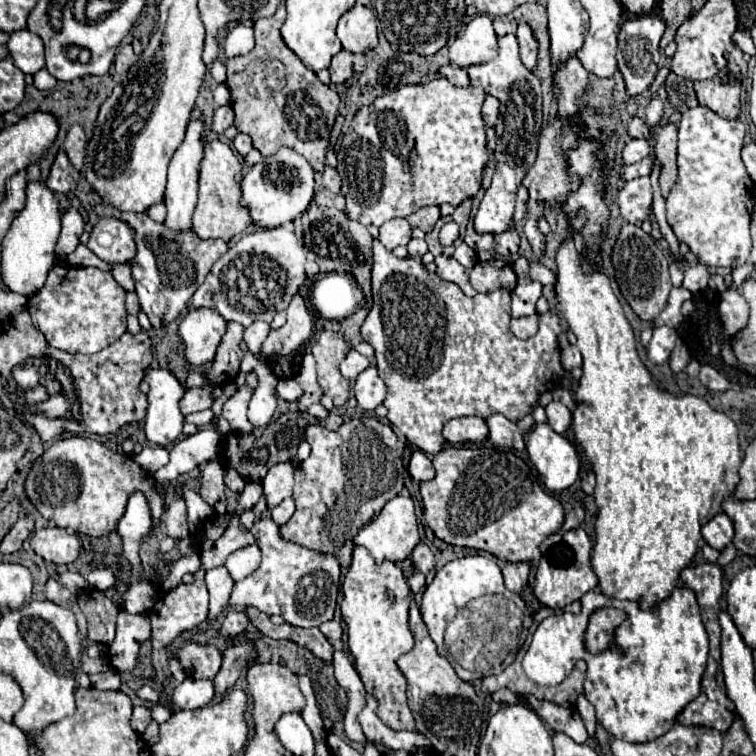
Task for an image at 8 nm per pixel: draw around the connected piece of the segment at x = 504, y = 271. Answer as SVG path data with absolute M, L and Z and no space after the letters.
M494 258L490 262L478 262L472 268L470 284L482 294L494 290L512 290L516 286L516 274L508 262Z

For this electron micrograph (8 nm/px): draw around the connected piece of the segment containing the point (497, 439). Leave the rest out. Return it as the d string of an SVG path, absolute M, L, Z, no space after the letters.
M494 414L494 416L486 418L486 424L490 428L490 436L488 438L492 440L492 444L502 446L502 448L524 450L524 436L522 436L522 432L506 416Z

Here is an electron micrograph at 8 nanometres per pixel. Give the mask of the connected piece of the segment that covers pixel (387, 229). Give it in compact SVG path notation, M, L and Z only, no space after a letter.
M392 218L380 226L378 240L388 248L394 250L398 244L408 244L412 238L412 228L406 218Z

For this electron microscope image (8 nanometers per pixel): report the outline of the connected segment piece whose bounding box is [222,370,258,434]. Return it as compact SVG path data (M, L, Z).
M250 370L246 374L246 384L240 386L222 406L222 416L230 422L232 430L238 434L248 434L254 428L246 418L246 410L248 410L248 402L250 402L252 392L256 390L256 386L258 386L258 376L254 370Z

